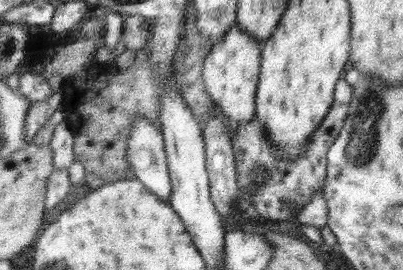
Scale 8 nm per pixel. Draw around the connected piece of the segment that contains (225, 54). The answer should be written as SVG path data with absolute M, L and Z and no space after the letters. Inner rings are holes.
M237 22L223 37L212 44L211 51L203 63L202 78L205 92L212 103L232 122L247 122L253 119L256 108L256 91L259 81L262 44L251 34L243 32Z

